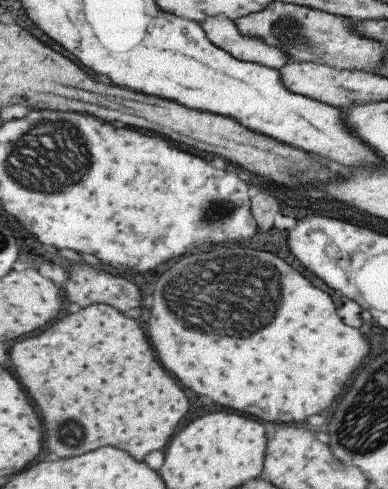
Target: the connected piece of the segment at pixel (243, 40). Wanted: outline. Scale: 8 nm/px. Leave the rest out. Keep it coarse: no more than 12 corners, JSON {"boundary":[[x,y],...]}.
{"boundary":[[224,16],[200,23],[217,48],[237,60],[279,70],[285,51],[243,36]]}

